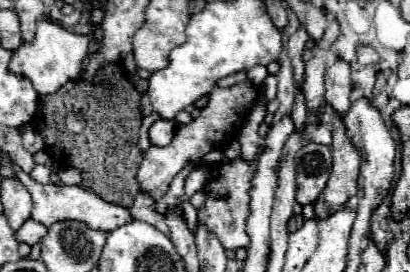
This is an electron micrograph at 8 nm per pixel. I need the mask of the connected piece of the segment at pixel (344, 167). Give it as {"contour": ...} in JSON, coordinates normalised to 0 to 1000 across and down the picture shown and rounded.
{"contour":[[[832,430],[812,438],[812,629],[788,710],[763,746],[768,805],[793,805],[837,768],[851,724],[871,710],[876,563],[841,489]]]}

